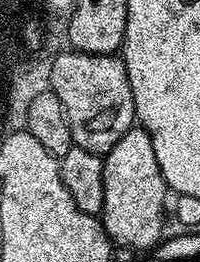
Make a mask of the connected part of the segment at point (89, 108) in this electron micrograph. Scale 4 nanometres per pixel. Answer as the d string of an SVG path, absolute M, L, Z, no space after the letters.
M72 52L61 59L52 57L49 67L56 71L55 77L49 81L49 89L55 93L57 100L61 100L72 143L100 156L110 152L113 144L117 144L117 140L121 140L121 136L125 136L125 132L132 129L137 122L133 92L122 57L115 54L93 54L87 57L84 52L80 55Z

